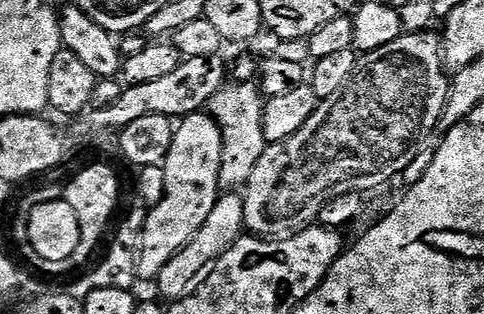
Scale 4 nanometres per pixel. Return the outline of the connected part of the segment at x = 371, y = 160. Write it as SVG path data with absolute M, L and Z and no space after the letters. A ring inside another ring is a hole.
M405 33L398 37L398 41L382 45L382 49L367 52L351 82L337 98L341 99L316 128L313 126L309 131L302 130L284 143L265 146L246 184L245 228L262 239L292 239L309 225L315 224L324 205L333 199L345 199L347 195L386 186L415 161L416 155L412 150L423 139L430 138L436 126L441 126L449 94L450 75L446 70L442 43L432 33Z

